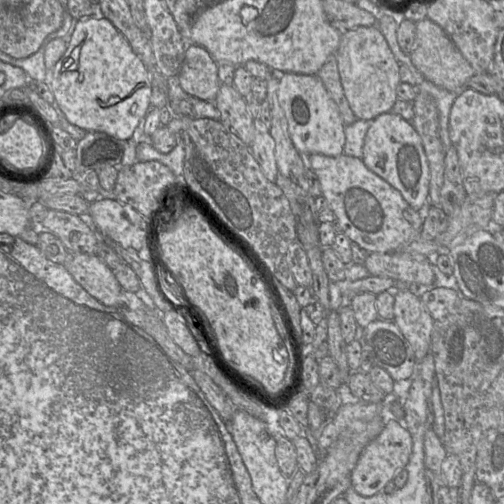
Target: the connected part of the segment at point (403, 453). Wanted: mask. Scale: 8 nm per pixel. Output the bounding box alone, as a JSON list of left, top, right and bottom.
[351,420,412,497]

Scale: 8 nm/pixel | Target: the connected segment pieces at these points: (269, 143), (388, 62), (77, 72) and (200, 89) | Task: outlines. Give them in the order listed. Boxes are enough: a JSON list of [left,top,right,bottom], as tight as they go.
[[249,119,278,183],[336,26,401,120],[44,15,152,141],[178,44,221,102]]

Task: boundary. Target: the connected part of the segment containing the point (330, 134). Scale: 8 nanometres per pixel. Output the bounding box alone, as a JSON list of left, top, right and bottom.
[277,74,345,157]

